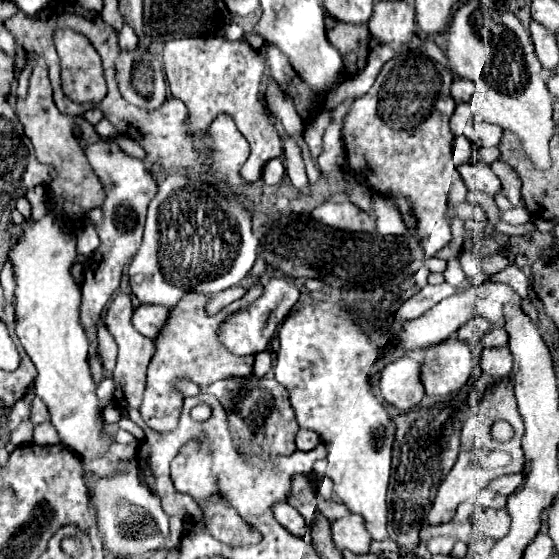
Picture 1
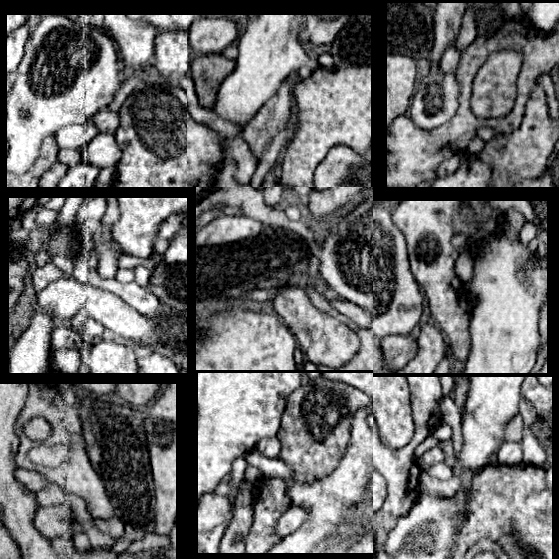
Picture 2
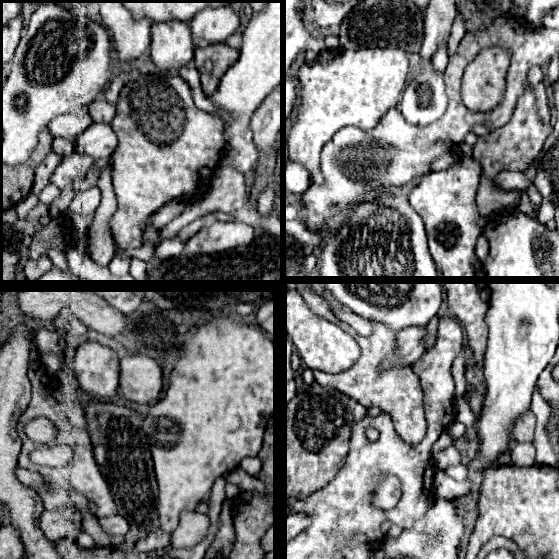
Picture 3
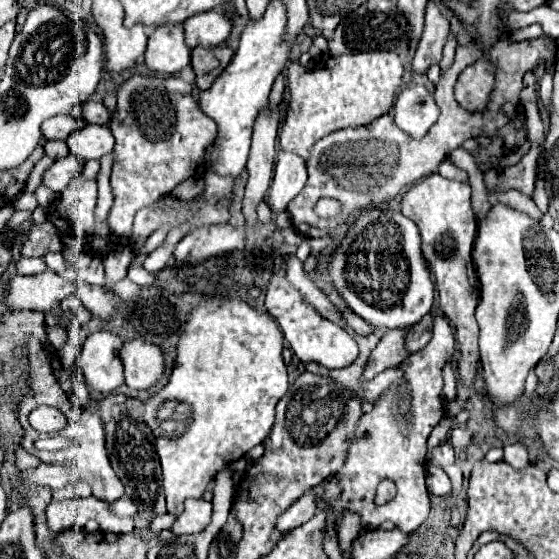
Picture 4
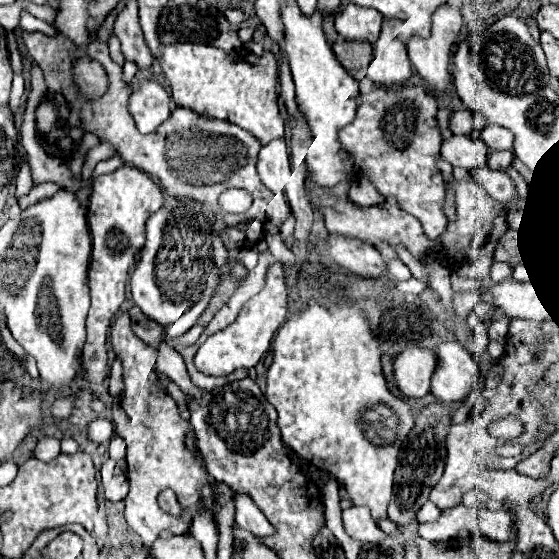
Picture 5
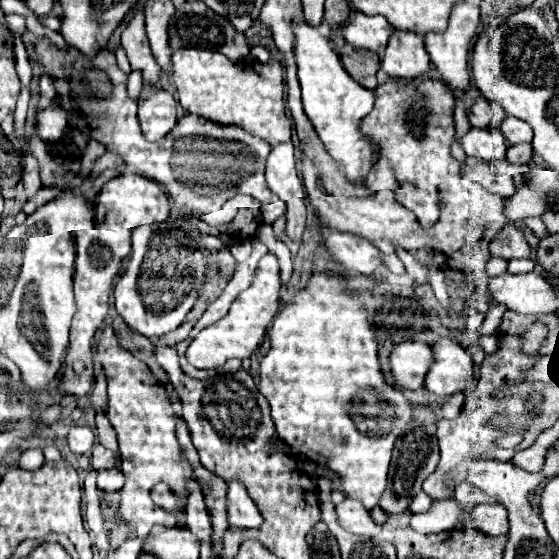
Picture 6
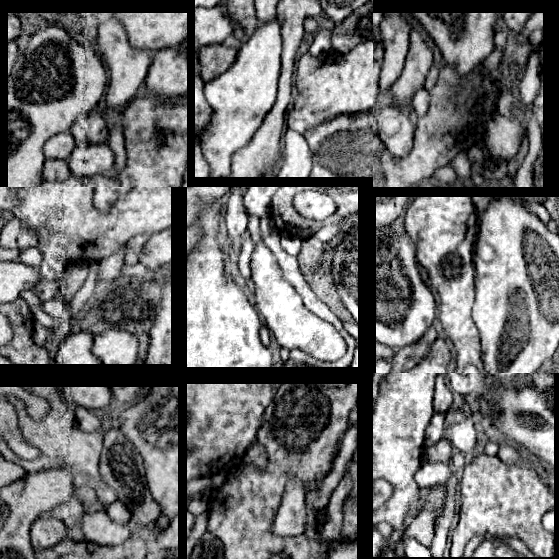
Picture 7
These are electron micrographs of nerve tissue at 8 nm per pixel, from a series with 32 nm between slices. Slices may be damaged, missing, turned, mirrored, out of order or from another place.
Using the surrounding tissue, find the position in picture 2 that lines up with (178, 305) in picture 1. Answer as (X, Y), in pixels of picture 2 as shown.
(373, 333)

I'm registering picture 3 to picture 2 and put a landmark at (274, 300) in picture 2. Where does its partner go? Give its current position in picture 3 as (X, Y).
(258, 315)

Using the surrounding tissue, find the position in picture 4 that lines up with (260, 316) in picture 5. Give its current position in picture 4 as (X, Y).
(293, 308)

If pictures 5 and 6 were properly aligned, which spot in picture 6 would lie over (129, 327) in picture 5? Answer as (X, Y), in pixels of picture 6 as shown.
(112, 336)

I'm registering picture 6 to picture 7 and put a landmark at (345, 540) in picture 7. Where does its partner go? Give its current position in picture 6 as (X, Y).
(185, 530)

